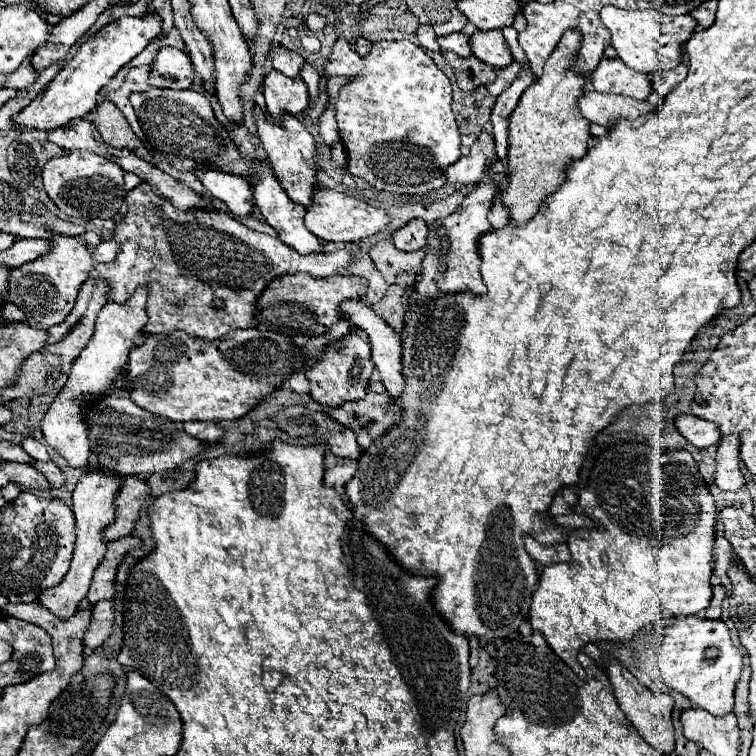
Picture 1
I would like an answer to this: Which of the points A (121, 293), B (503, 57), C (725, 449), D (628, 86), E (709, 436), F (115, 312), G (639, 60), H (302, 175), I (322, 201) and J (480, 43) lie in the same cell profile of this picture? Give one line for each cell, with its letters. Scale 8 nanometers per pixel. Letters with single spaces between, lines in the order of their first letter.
A
B J
C
D
E
F
G
H
I

